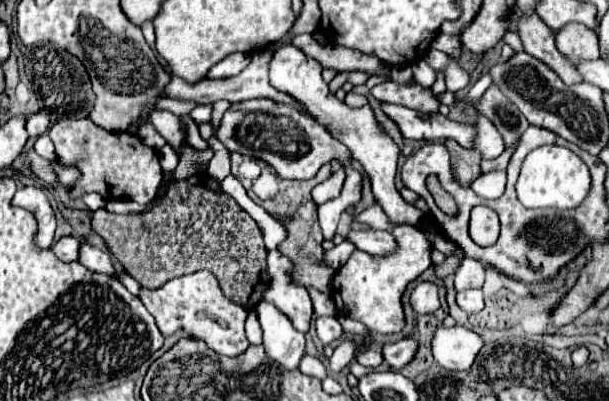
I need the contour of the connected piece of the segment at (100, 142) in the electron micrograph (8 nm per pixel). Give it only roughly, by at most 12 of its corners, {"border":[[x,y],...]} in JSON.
{"border":[[60,118],[49,130],[61,164],[79,170],[71,200],[149,204],[157,150],[129,132]]}

